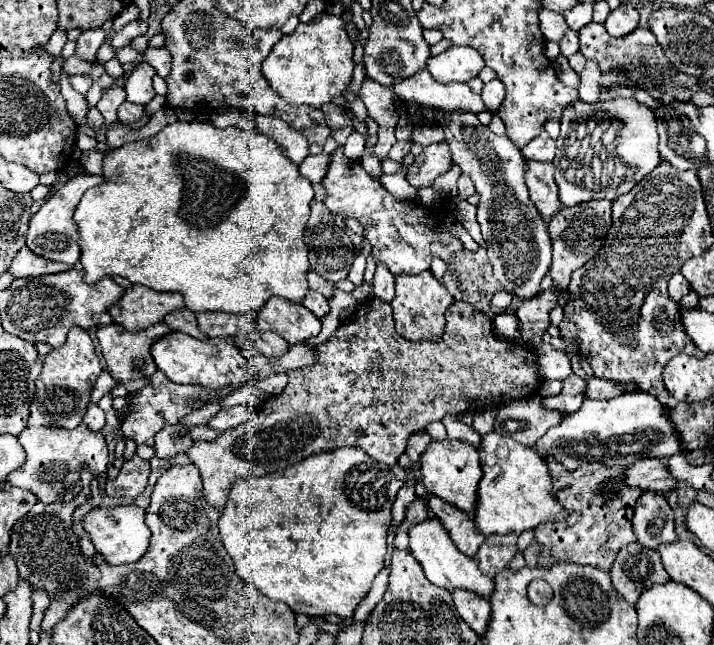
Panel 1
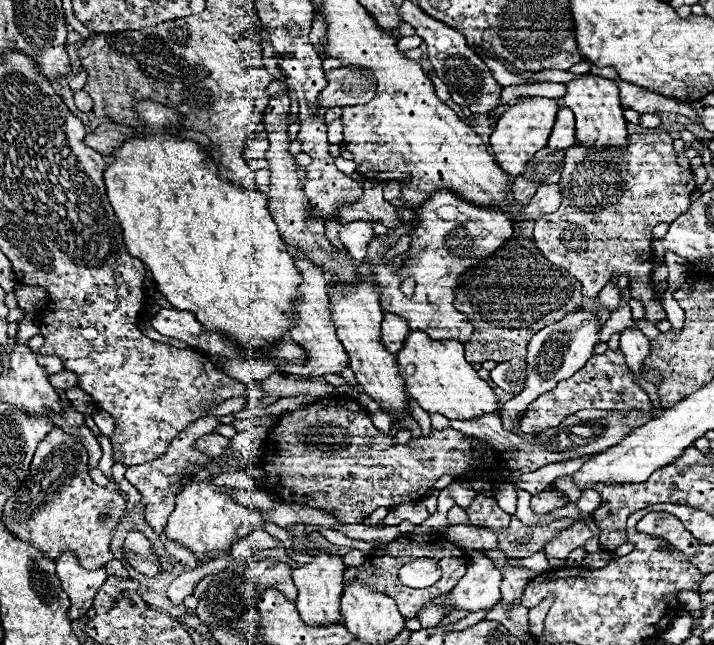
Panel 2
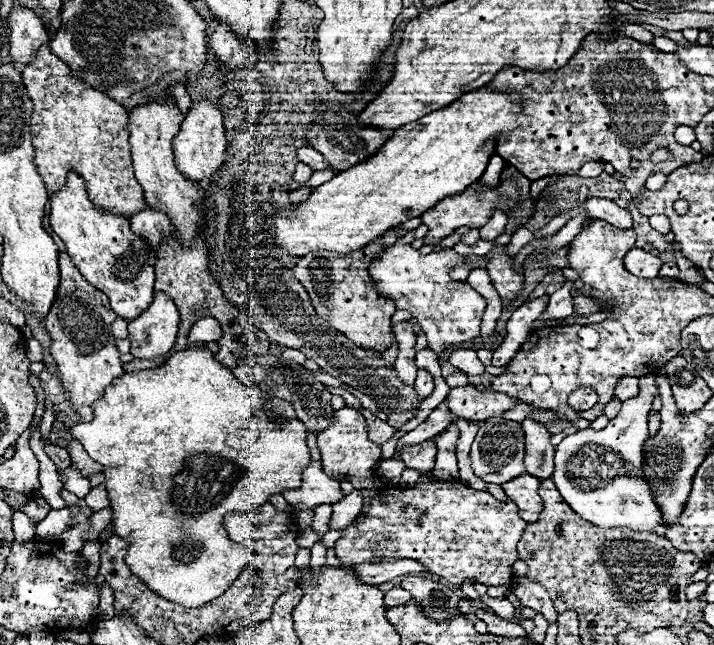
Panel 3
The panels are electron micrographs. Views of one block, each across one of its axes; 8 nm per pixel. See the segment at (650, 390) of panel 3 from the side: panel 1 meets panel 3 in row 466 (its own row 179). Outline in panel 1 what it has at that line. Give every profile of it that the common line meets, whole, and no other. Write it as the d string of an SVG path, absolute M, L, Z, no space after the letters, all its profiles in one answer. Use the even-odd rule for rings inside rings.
M616 96L594 104L576 100L564 108L560 124L554 180L560 188L562 206L576 206L600 198L616 200L660 164L656 116L634 98Z

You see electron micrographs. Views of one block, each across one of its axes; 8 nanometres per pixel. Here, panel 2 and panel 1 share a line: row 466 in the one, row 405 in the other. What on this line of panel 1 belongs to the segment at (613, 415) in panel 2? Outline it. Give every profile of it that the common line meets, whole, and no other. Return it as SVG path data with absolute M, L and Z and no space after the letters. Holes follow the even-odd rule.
M530 396L524 400L514 400L510 406L498 408L494 430L532 448L536 440L542 438L546 430L556 426L556 422L562 418L560 412L544 410L540 400L542 398L538 396Z

